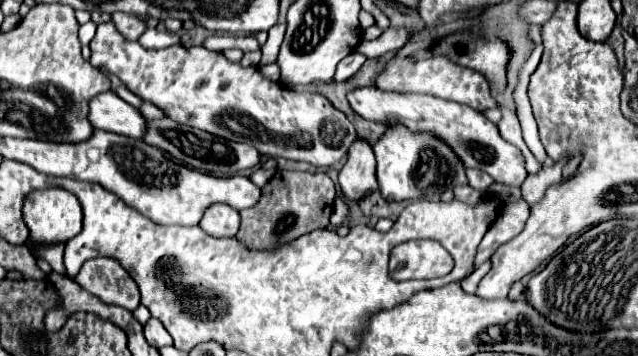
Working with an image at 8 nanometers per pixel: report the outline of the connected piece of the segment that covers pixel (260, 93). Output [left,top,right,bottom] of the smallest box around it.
[89,21,357,167]

